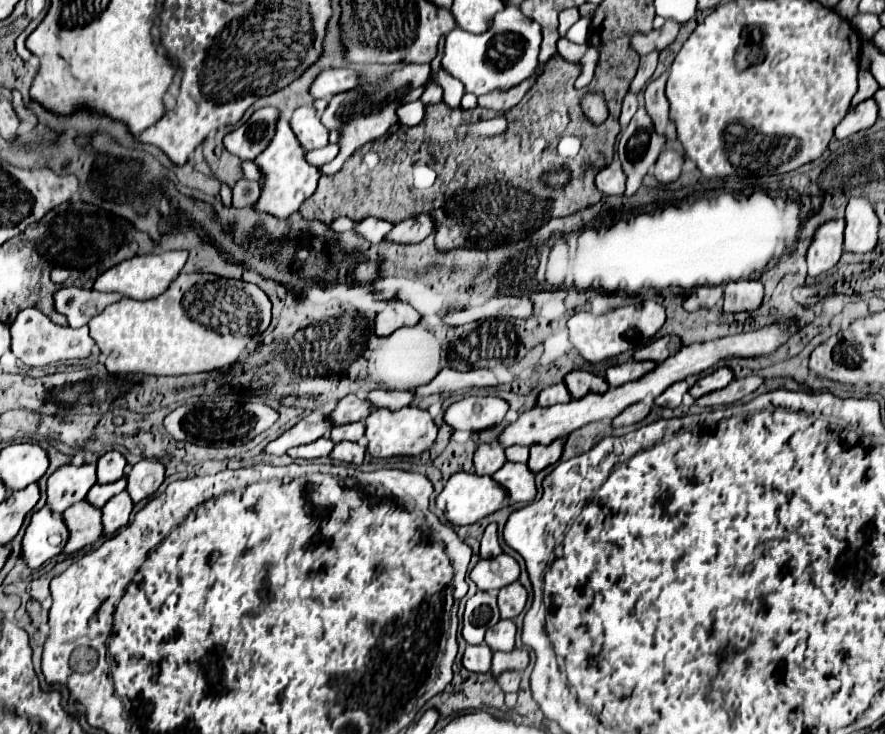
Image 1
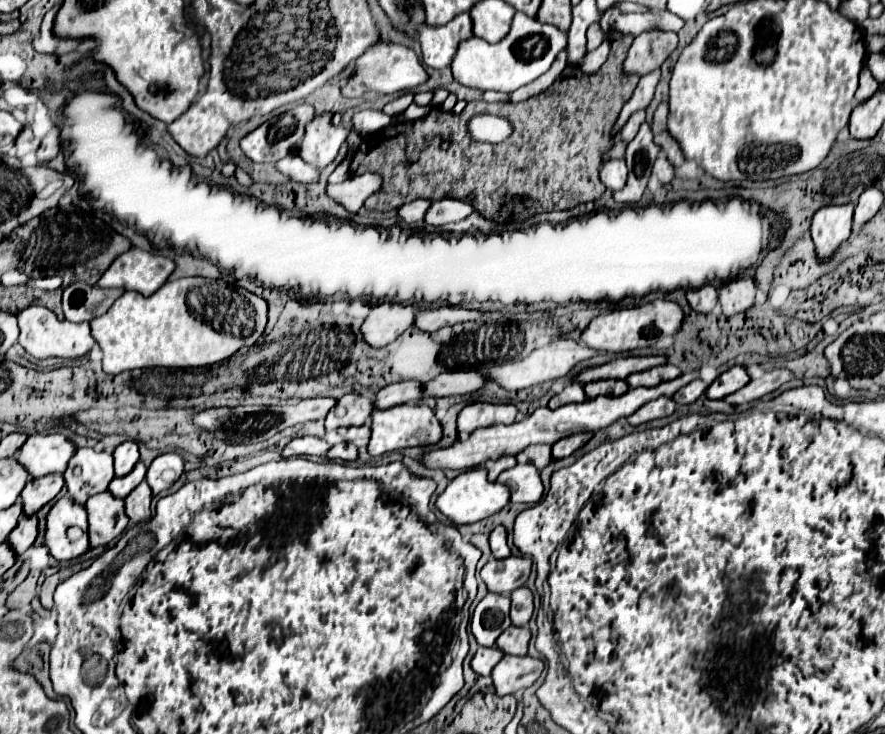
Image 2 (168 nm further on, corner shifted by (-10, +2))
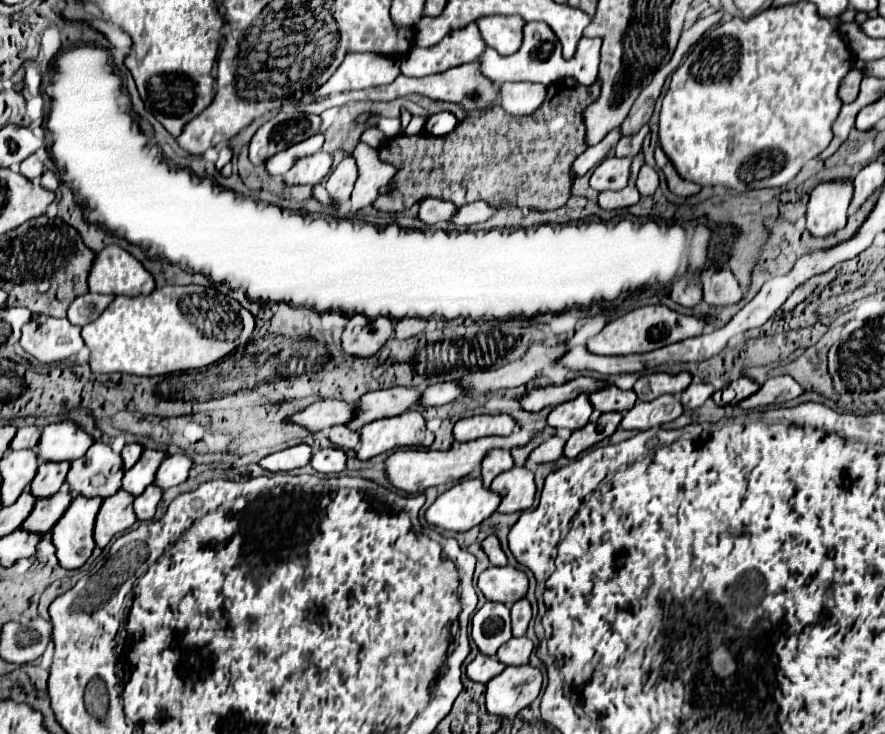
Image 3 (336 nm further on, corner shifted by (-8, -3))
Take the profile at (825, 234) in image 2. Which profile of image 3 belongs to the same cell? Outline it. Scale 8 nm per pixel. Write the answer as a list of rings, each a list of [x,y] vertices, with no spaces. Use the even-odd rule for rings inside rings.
[[[851,182],[819,184],[807,204],[807,230],[817,238],[827,238],[847,224],[847,208],[853,198]]]

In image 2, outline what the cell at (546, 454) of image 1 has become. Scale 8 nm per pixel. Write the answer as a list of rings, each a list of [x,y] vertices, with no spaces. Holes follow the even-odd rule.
[[[577,433],[577,435],[571,435],[571,437],[565,437],[565,439],[557,441],[557,445],[553,445],[553,459],[569,457],[579,447],[583,447],[591,437],[593,437],[593,433]]]

